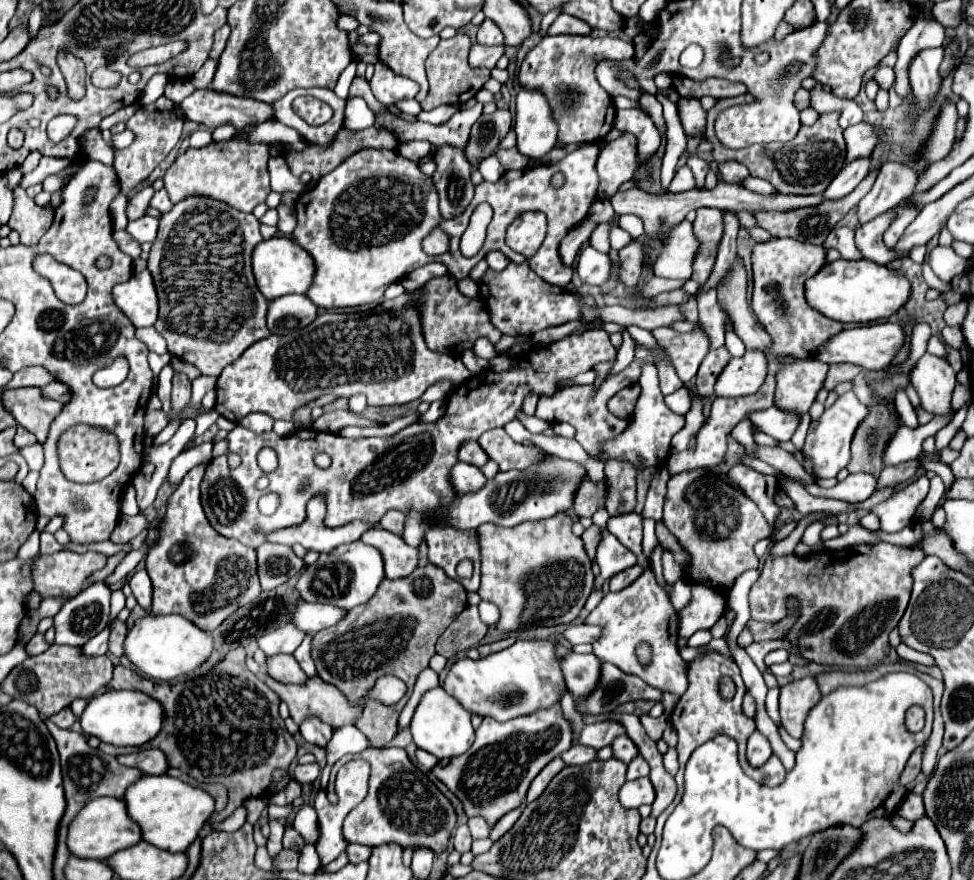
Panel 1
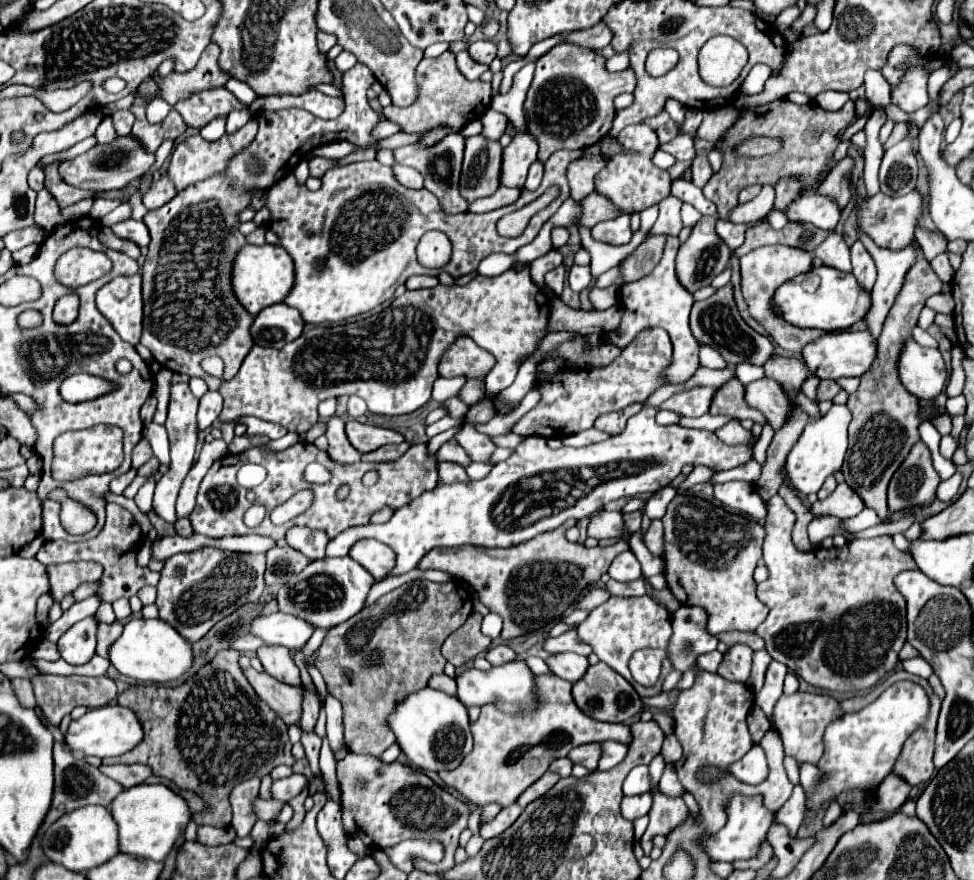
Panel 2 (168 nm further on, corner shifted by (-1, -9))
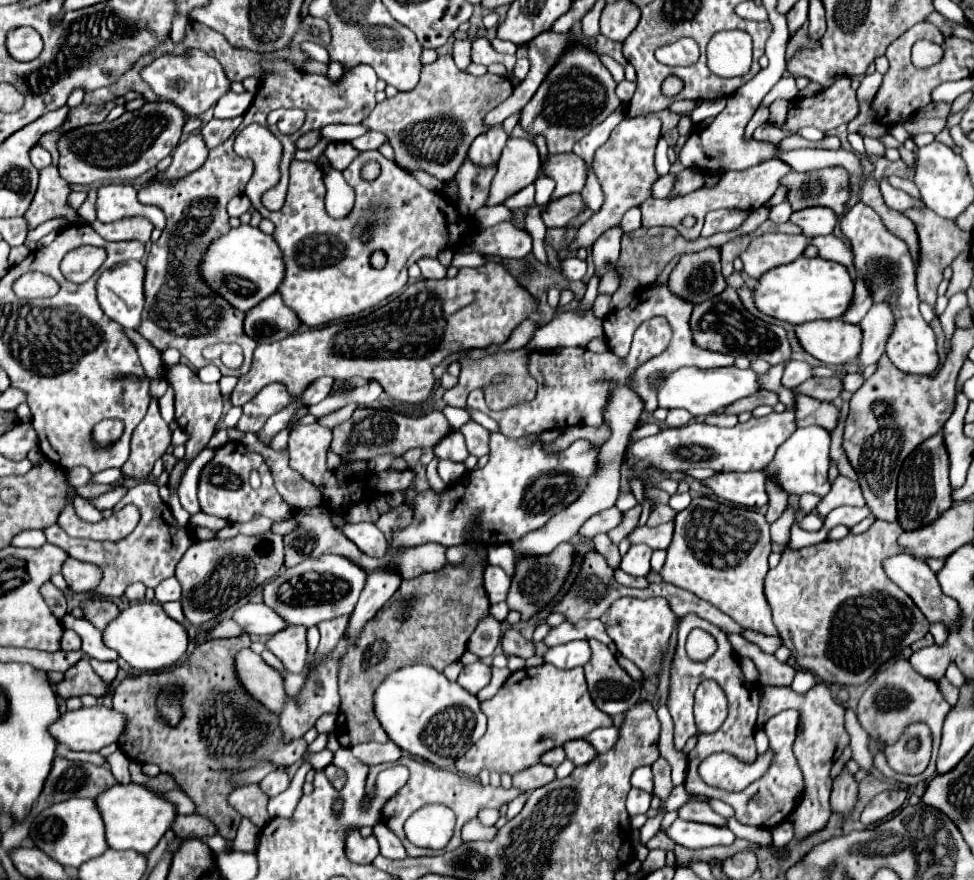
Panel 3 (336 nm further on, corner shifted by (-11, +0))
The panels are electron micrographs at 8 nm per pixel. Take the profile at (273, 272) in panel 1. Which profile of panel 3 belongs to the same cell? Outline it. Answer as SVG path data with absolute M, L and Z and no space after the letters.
M240 225L236 229L230 229L222 237L212 239L200 259L198 269L204 283L216 295L220 295L234 309L244 313L256 307L268 295L276 293L280 279L284 279L284 261L280 259L280 249L276 241L272 241L272 235L266 235L250 225Z

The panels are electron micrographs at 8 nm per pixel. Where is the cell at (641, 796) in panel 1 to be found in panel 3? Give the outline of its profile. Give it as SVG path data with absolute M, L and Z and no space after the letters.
M630 789L628 799L626 799L626 811L628 815L638 815L638 813L646 813L650 809L650 793L644 793L640 789Z

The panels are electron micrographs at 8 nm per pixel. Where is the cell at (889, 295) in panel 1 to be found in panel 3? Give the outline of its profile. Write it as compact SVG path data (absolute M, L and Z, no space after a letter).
M798 257L792 263L772 267L766 271L752 289L754 293L754 305L774 319L800 325L808 321L818 319L838 319L846 309L848 303L852 303L854 283L848 275L848 271L834 261L824 261L820 257L806 259Z

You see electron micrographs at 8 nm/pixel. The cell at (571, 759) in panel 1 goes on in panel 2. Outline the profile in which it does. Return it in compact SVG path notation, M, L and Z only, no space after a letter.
M558 758L558 760L554 760L552 764L550 764L550 770L552 772L558 772L562 778L566 778L566 776L570 776L572 774L572 760L570 758Z

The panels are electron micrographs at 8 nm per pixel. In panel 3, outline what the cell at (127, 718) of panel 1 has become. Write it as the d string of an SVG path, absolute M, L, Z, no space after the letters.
M98 703L96 707L82 707L78 711L68 711L60 719L56 719L50 727L48 733L62 745L66 745L72 751L100 751L104 745L116 743L120 737L120 731L124 729L126 719L122 713L116 713L110 707L104 707Z

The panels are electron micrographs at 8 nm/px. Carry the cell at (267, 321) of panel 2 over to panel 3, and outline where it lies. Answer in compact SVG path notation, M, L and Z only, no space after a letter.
M274 293L246 313L244 333L256 343L274 343L292 335L298 325L298 317L288 311L288 307L280 301L280 295Z

